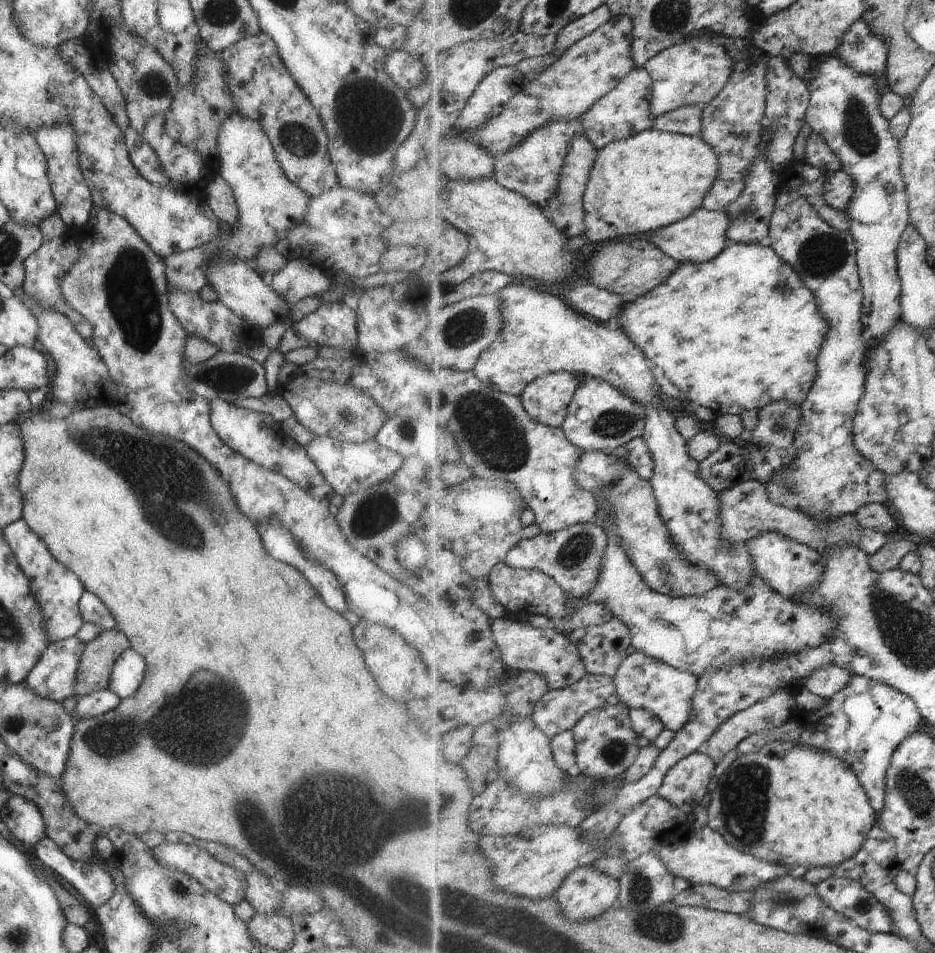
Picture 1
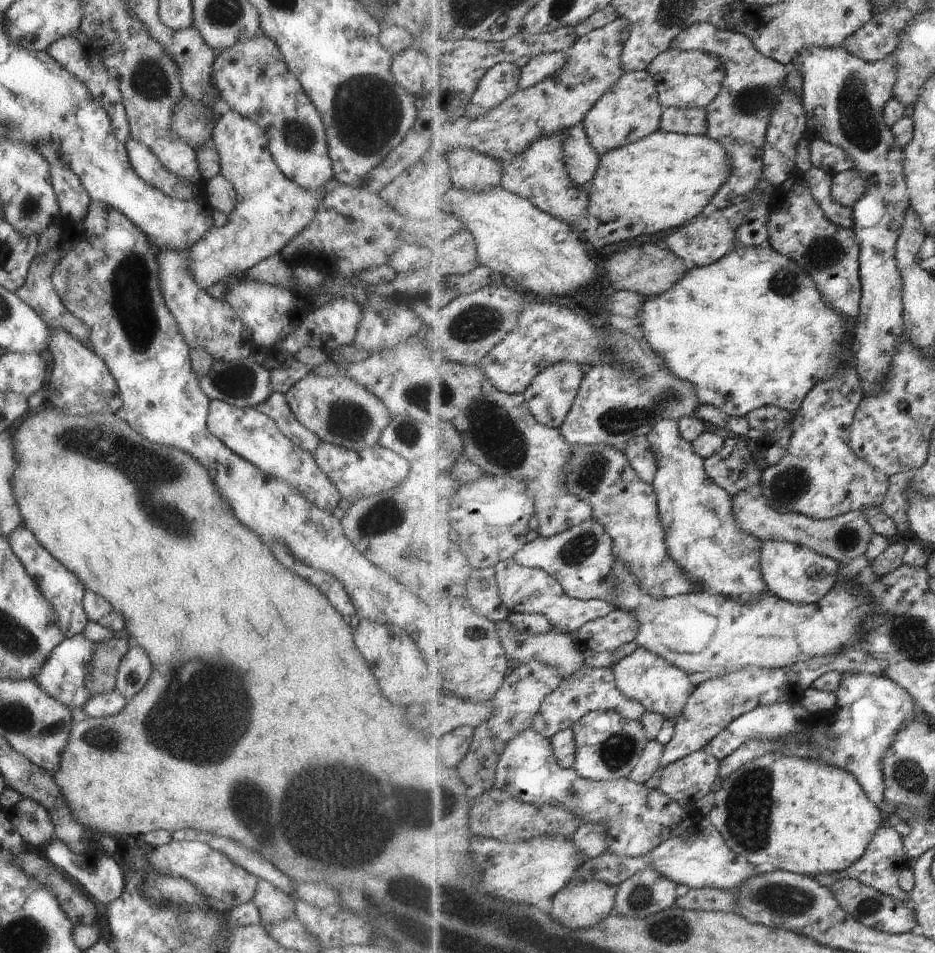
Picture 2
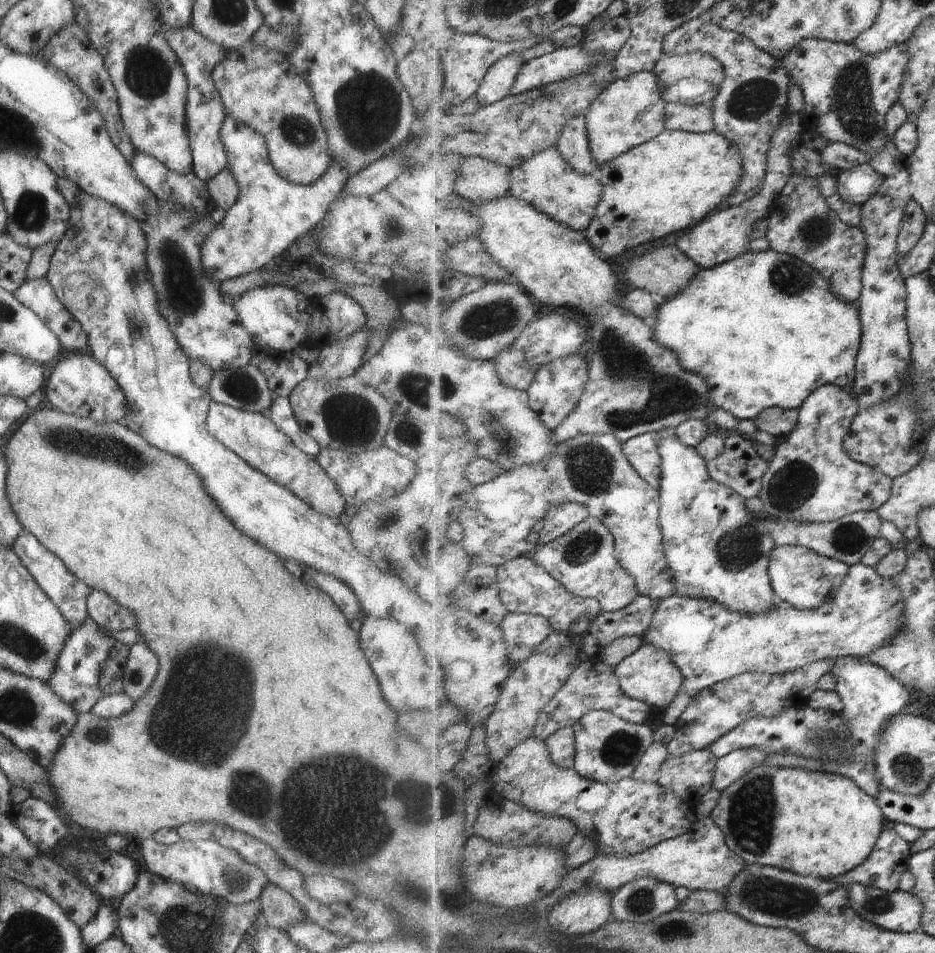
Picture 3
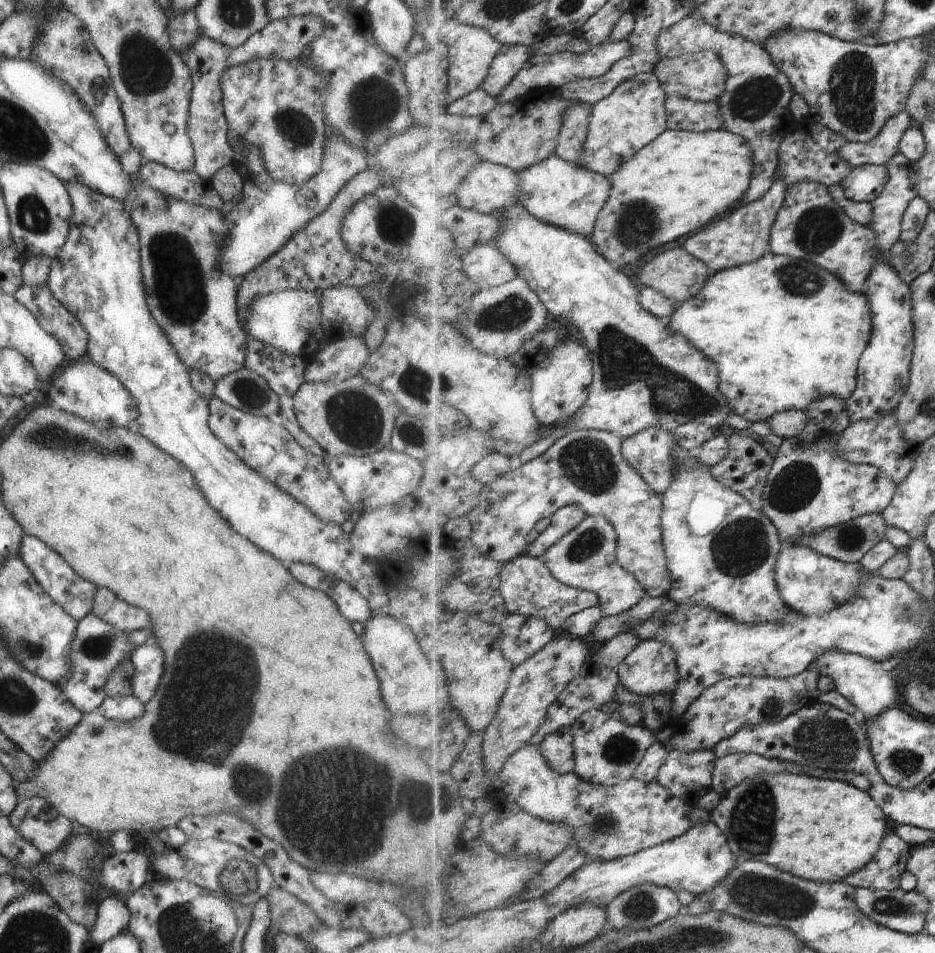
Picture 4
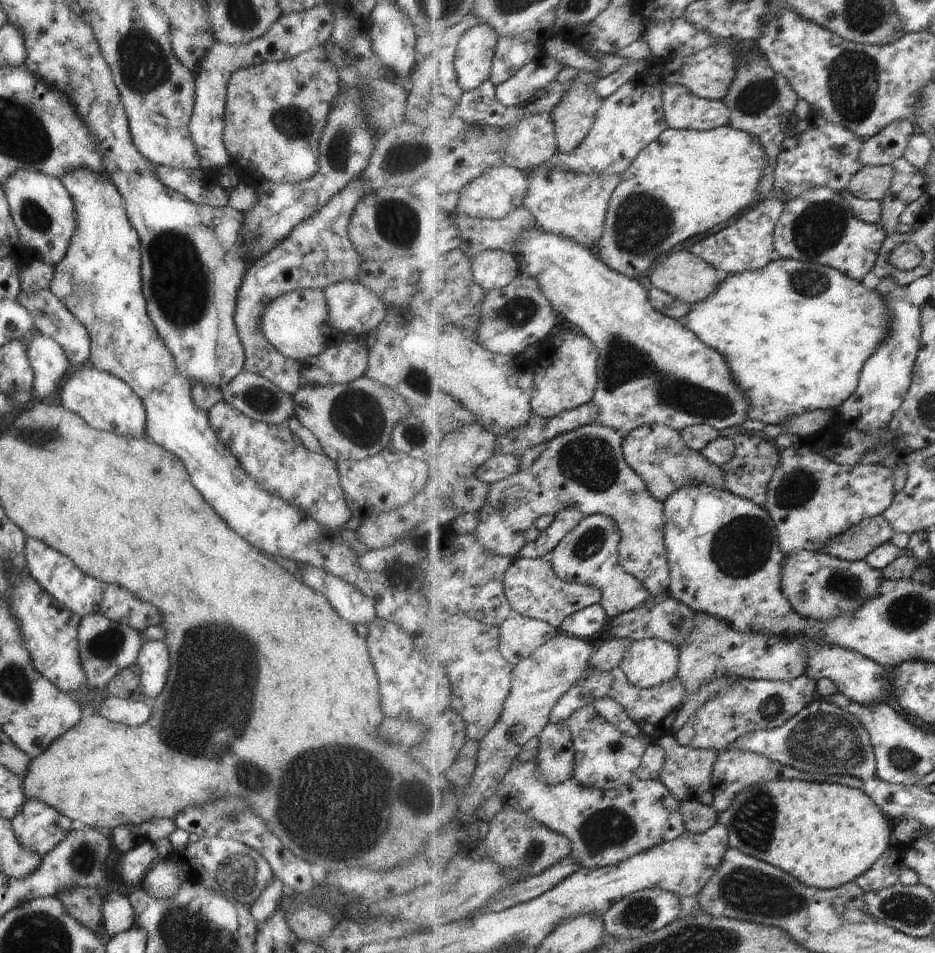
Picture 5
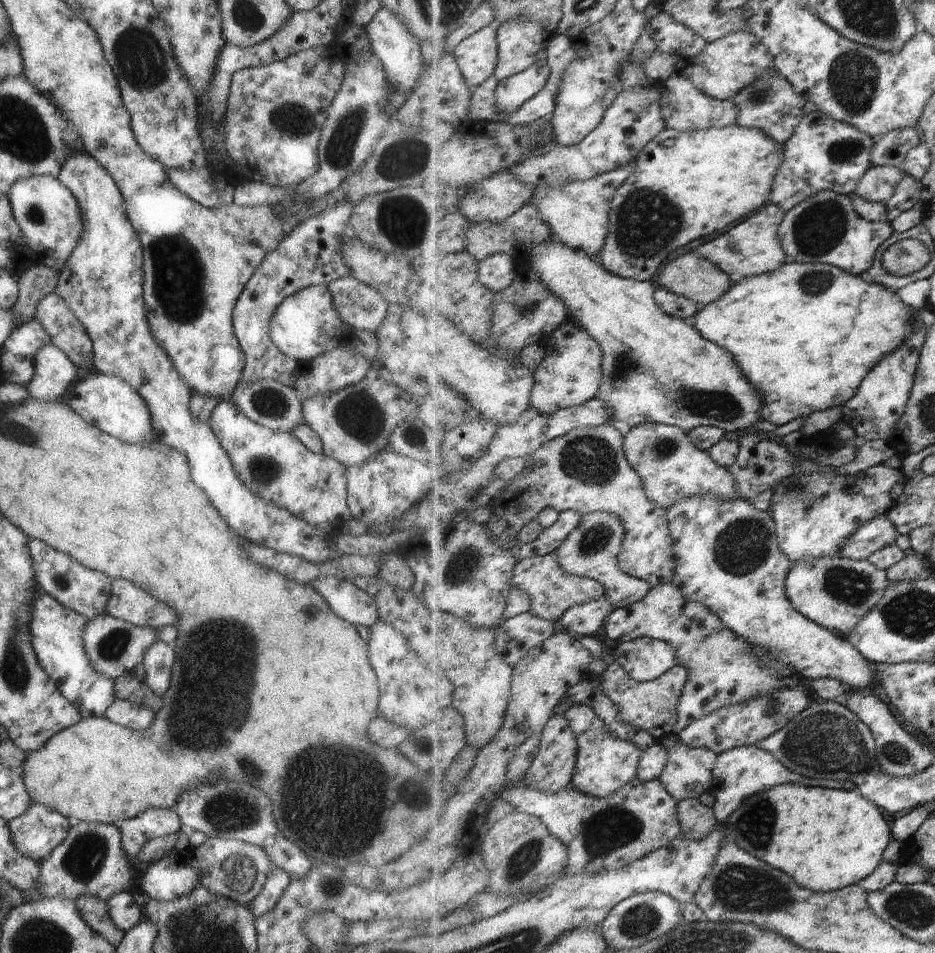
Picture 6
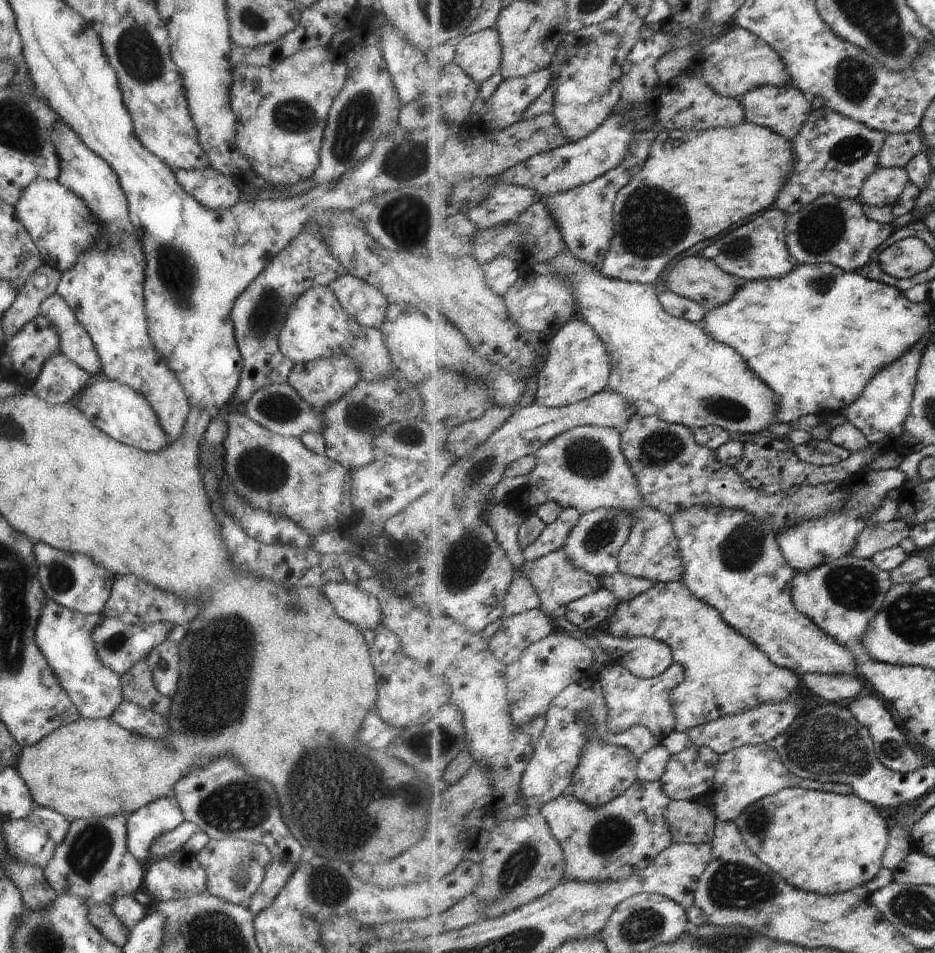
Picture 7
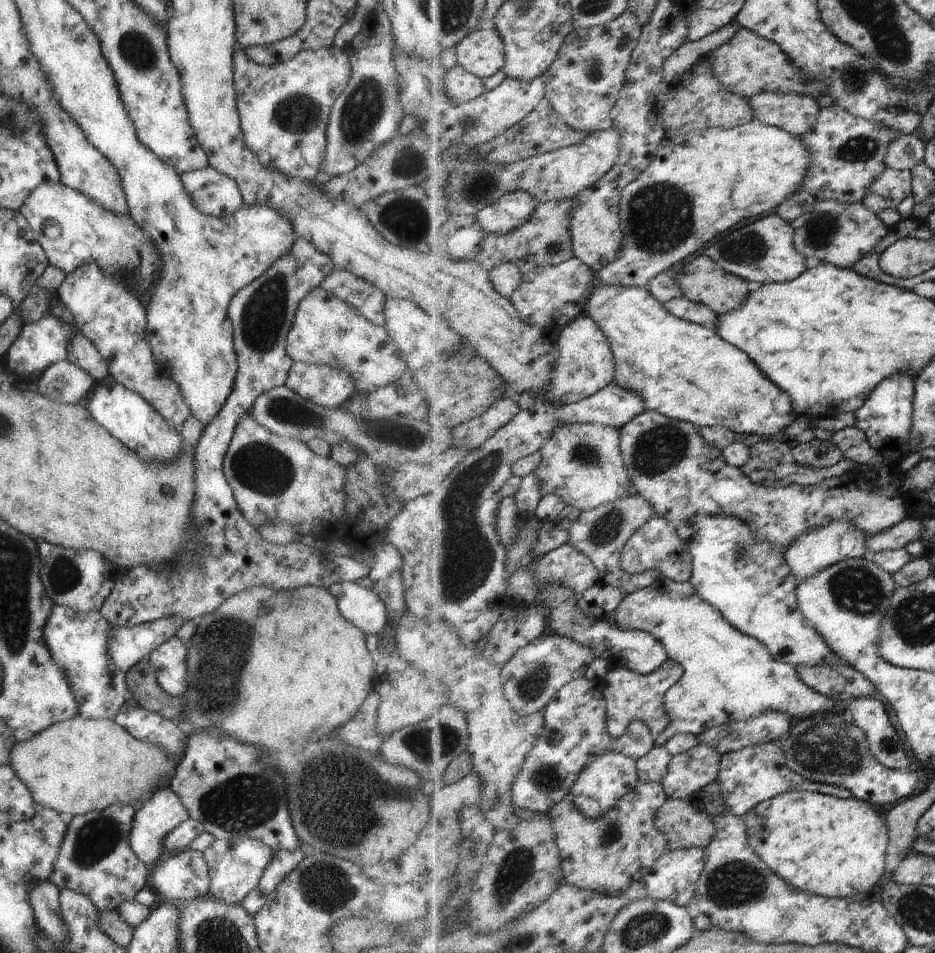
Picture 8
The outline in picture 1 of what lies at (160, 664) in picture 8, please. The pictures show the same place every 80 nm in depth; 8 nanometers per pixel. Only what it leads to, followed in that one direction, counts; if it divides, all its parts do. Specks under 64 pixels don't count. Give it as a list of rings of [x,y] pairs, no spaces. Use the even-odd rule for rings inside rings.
[[[126,649],[113,660],[106,690],[117,698],[131,696],[143,679],[145,660],[137,652]]]

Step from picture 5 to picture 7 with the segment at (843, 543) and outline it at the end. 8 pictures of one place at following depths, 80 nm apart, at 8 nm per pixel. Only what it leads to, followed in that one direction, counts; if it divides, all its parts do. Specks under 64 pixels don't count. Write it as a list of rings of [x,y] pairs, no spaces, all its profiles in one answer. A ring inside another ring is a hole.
[[[899,518],[880,527],[865,527],[851,556],[870,559],[873,555],[887,549],[898,547],[905,539],[909,539],[915,526]]]

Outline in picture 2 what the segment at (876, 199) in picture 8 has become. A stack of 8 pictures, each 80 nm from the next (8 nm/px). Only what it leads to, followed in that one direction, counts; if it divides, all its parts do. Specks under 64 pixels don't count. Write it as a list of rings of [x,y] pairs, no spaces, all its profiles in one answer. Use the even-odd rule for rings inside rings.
[[[855,169],[835,174],[832,177],[833,200],[847,208],[855,206],[869,188],[868,180],[865,180],[865,176],[861,176],[861,172]]]

